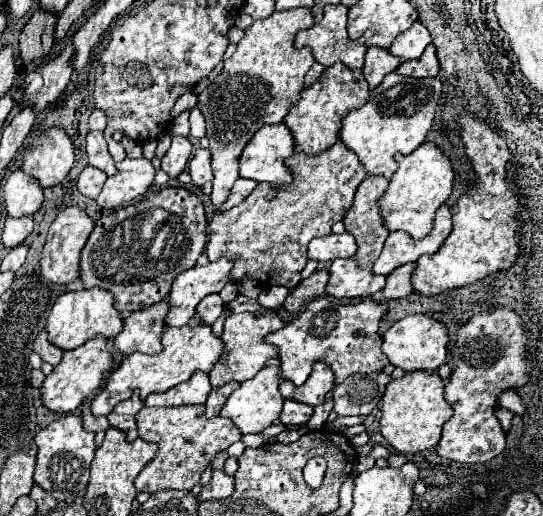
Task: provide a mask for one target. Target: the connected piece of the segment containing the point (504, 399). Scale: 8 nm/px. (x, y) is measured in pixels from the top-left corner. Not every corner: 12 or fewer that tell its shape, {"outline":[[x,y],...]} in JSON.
{"outline":[[504,390],[498,404],[524,414],[524,404],[514,390]]}

